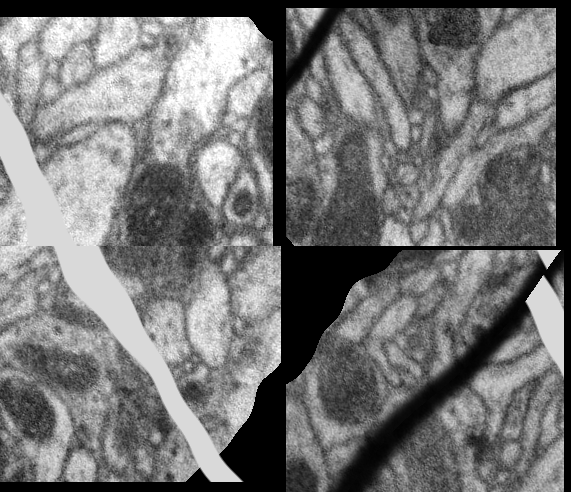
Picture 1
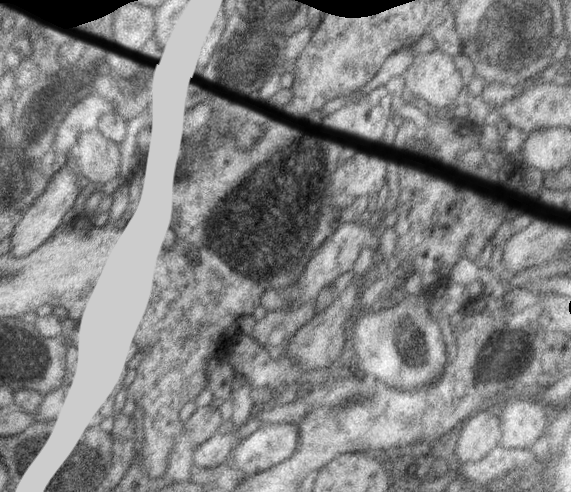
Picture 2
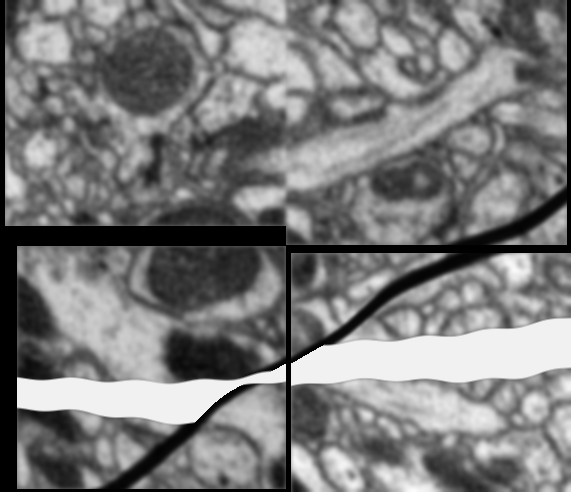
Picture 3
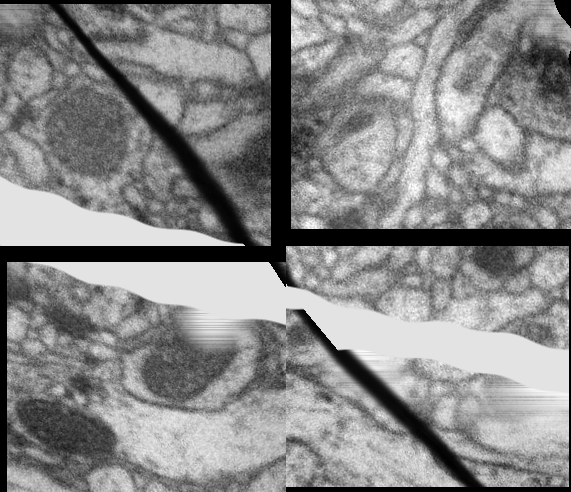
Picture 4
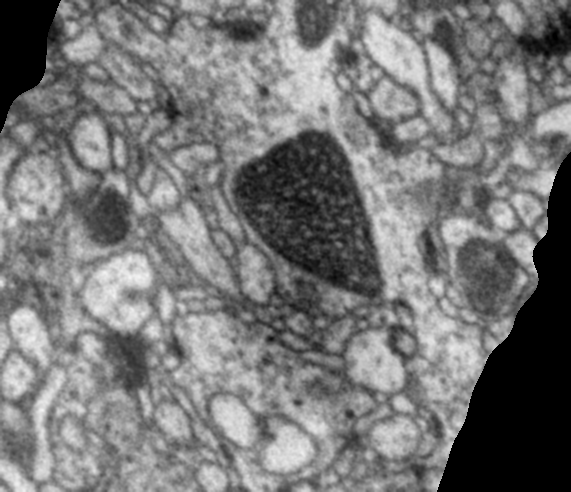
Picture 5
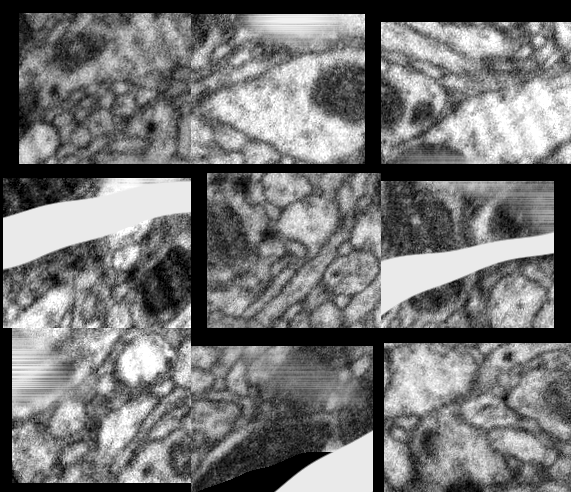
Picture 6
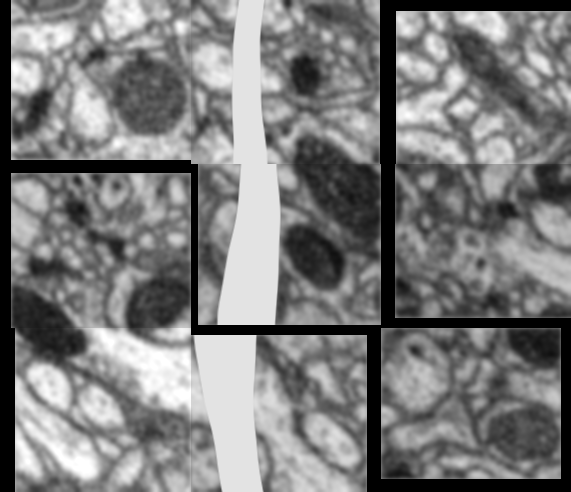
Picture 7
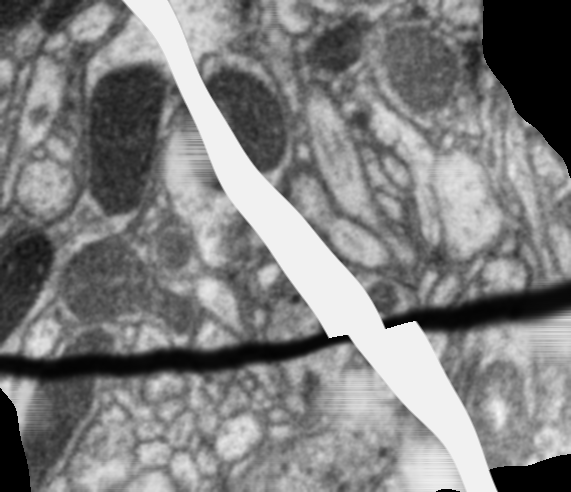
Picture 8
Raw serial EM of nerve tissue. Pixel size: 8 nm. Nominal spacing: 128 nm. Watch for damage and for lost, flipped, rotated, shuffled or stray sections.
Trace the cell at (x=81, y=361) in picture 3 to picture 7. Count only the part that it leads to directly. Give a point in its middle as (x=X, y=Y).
(x=50, y=382)

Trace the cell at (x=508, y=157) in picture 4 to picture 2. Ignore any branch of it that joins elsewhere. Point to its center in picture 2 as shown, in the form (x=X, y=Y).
(x=39, y=223)

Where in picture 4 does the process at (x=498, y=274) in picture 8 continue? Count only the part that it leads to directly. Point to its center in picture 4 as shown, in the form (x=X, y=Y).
(x=237, y=8)

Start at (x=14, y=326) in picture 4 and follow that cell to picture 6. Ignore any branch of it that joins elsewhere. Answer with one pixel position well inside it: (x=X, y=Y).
(x=325, y=319)

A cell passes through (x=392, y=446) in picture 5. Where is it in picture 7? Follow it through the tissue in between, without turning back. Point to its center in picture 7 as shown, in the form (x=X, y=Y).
(x=127, y=11)

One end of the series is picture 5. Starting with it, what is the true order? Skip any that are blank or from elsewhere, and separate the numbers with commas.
5, 2, 7, 4, 3, 8, 6, 1

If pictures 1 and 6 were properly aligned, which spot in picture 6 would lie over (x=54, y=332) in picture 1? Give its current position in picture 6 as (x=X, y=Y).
(x=453, y=219)

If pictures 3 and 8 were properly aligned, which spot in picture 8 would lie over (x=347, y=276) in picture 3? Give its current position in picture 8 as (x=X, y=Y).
(x=237, y=301)

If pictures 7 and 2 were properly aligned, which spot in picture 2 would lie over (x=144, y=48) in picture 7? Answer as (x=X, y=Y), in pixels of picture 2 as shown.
(x=425, y=115)

